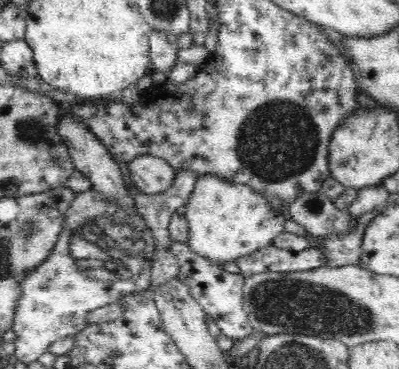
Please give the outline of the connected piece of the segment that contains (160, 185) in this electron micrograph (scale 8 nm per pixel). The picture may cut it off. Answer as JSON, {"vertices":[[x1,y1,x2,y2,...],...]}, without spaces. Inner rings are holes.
{"vertices":[[137,156,124,164,126,178,148,196,163,193,172,183,175,170,160,157]]}

